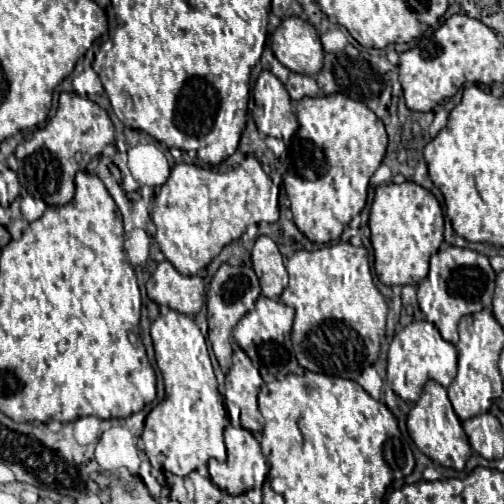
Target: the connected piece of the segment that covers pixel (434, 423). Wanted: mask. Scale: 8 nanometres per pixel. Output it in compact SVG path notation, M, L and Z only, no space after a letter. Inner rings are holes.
M428 380L422 396L418 398L418 402L414 404L414 408L408 414L408 434L412 436L414 444L432 460L440 462L446 468L454 468L454 470L462 470L466 460L470 458L472 450L468 444L468 438L462 430L460 418L454 414L452 404L448 400L448 392L444 386L440 386L434 380Z

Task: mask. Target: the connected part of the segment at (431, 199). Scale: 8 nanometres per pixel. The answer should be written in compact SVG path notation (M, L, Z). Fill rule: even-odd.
M416 182L382 184L370 210L370 232L374 246L374 268L382 284L416 286L428 276L428 260L444 240L444 214L436 196Z

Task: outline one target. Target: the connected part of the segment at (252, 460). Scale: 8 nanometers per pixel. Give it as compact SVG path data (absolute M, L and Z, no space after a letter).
M226 426L226 429L224 427L224 446L226 446L226 460L224 462L220 462L216 458L210 458L207 462L211 481L219 489L234 496L242 494L250 488L260 488L266 480L268 464L266 464L262 450L260 450L260 444L252 436L252 432L248 432L243 427Z

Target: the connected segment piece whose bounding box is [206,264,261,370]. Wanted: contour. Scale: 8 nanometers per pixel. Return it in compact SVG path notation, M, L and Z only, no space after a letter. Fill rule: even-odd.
M222 264L218 268L218 272L214 274L210 288L208 288L208 314L206 314L206 318L208 318L208 338L212 342L214 356L218 358L218 364L222 366L222 370L228 370L232 366L232 331L234 326L238 324L238 320L246 312L254 309L260 294L259 279L251 267Z

